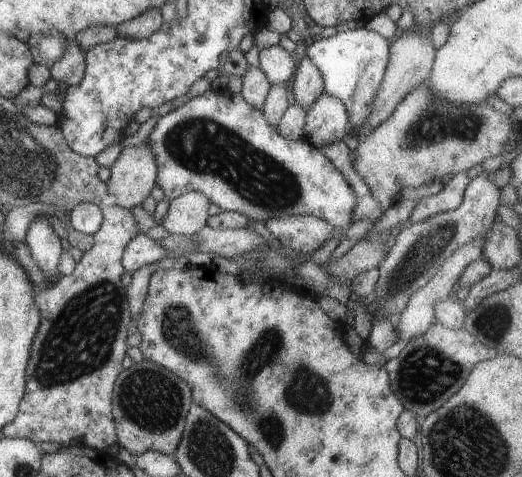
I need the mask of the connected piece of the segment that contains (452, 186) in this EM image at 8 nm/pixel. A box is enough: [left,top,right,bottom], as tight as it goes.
[409,171,470,224]

